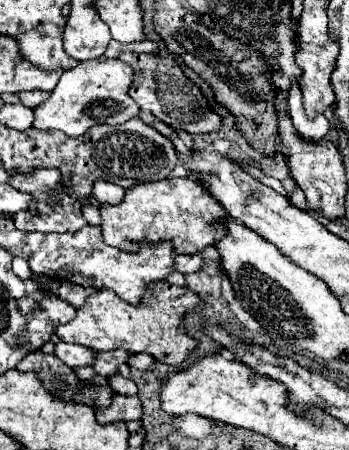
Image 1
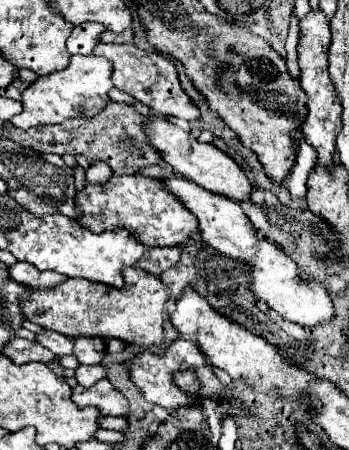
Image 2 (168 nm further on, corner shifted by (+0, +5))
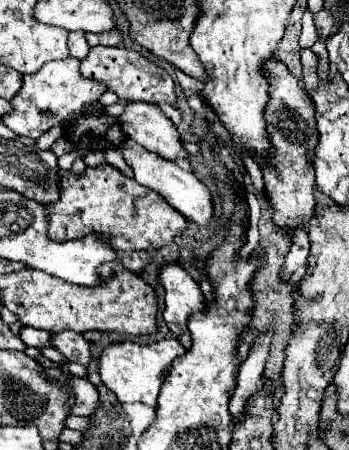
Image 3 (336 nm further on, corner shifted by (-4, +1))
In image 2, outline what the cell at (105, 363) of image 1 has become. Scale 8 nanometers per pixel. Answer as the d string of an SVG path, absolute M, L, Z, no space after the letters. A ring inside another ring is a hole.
M74 337L74 351L72 355L82 365L96 365L104 357L104 341L96 337Z

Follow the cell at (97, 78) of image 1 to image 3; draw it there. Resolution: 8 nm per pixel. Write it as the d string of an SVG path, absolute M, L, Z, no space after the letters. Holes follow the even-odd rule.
M62 59L62 61L52 61L46 63L38 73L34 75L24 75L22 89L16 93L12 99L14 109L2 117L2 121L22 137L38 139L42 133L46 133L50 127L66 121L70 115L84 113L86 107L94 105L100 101L100 97L106 93L108 87L104 83L94 81L94 79L84 79L78 69L80 61L78 59Z

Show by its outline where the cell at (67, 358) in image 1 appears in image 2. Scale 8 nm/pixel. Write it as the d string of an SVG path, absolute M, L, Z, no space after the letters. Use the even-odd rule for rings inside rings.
M42 329L38 335L36 335L36 341L46 347L48 351L52 351L54 355L70 355L72 353L72 341L60 333L54 333L50 329Z

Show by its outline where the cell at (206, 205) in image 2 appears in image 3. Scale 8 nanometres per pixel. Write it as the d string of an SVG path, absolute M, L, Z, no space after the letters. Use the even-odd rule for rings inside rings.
M128 139L124 145L122 145L122 153L124 153L124 159L126 163L134 169L134 179L160 193L174 209L178 209L188 221L194 221L196 225L200 227L206 227L210 225L212 217L214 217L214 205L212 205L212 197L210 197L210 189L188 169L172 163L172 161L166 161L162 159L160 155L154 155L150 151L146 151L144 147L140 147L136 141Z

